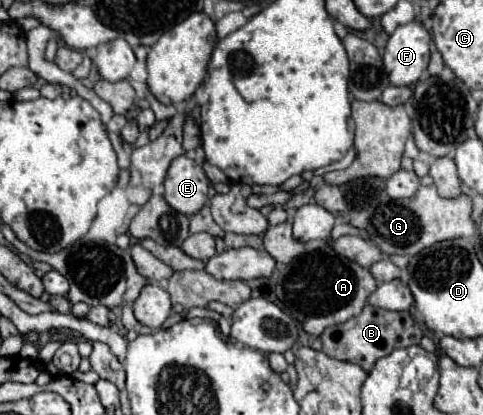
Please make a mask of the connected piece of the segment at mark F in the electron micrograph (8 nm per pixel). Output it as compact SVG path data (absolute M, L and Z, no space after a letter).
M418 23L400 25L388 39L384 67L396 87L414 85L430 61L430 33Z

